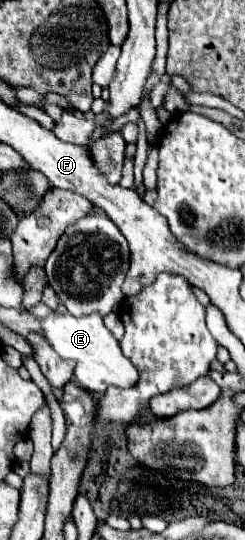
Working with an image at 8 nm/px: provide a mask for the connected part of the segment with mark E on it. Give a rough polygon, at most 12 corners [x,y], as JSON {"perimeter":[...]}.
{"perimeter":[[101,316],[41,320],[85,390],[133,388],[137,368]]}

